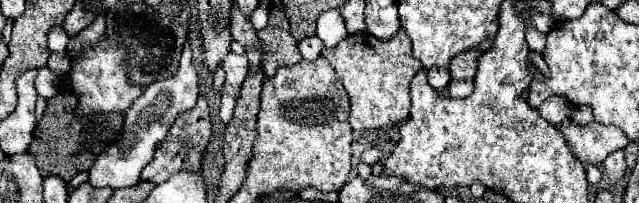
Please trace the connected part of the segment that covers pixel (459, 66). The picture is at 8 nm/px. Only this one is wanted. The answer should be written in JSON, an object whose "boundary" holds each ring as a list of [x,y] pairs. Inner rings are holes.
{"boundary":[[[484,40],[480,46],[472,48],[470,52],[458,54],[452,62],[450,62],[450,76],[452,80],[466,80],[472,78],[476,72],[476,56],[480,56],[484,50],[488,50],[492,44],[492,40]]]}

